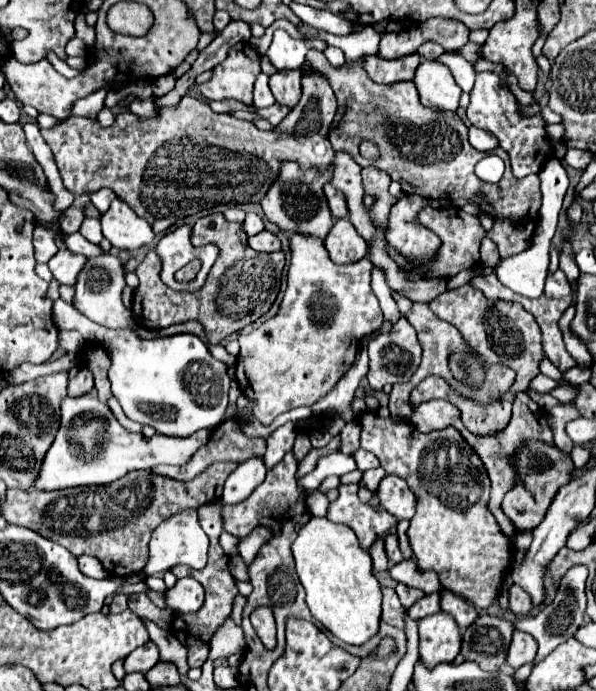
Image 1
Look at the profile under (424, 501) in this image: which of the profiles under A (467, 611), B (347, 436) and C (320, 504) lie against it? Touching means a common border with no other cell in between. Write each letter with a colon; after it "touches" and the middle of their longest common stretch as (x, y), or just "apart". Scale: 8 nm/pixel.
A: touches (461, 597)
B: touches (359, 433)
C: apart

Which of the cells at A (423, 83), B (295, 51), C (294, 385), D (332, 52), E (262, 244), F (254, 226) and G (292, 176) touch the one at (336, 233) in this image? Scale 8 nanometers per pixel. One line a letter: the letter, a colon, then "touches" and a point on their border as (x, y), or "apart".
A: apart
B: apart
C: touches (337, 263)
D: apart
E: apart
F: apart
G: touches (329, 229)

